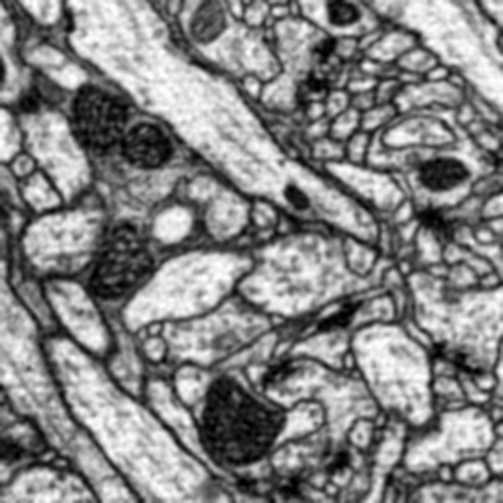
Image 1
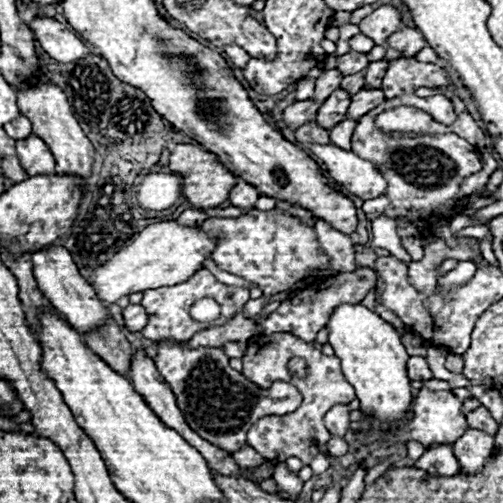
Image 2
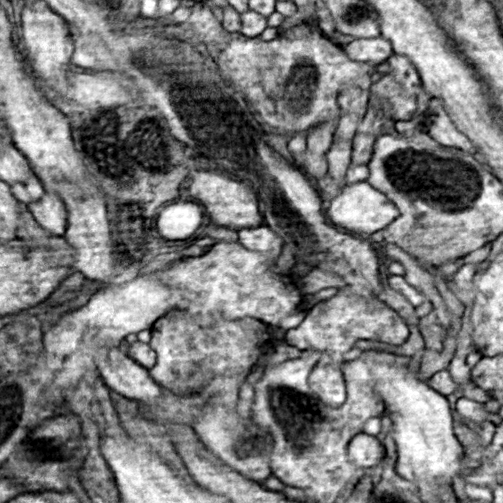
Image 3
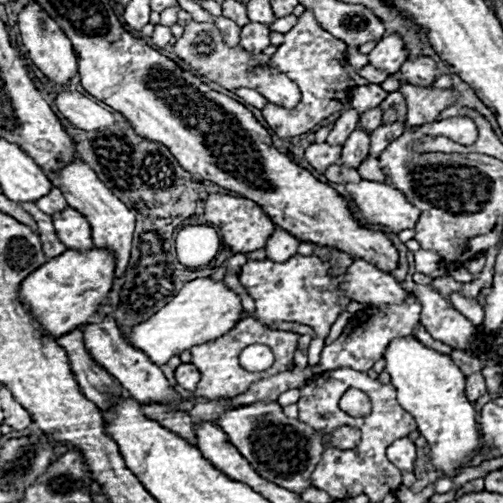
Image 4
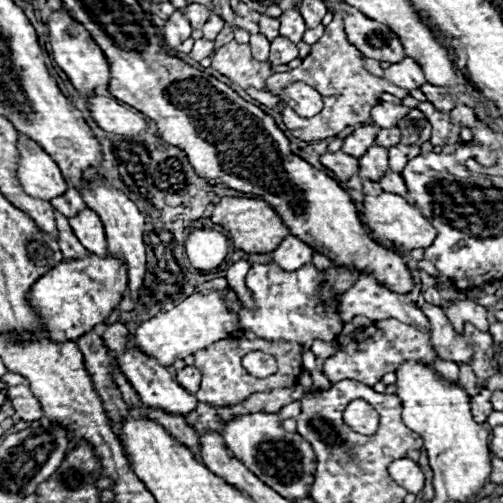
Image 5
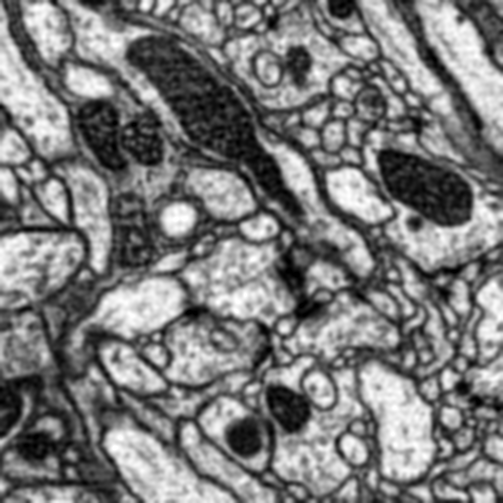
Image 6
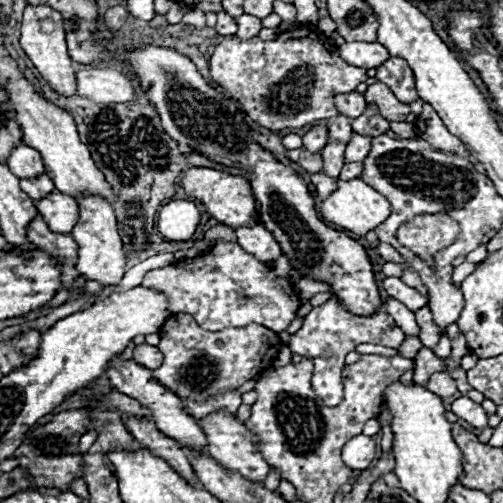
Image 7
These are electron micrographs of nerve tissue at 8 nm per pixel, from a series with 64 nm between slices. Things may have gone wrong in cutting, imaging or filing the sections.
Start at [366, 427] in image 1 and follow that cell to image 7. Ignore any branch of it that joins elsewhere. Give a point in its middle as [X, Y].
[359, 453]

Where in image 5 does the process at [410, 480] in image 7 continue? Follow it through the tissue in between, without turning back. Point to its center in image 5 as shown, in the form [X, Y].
[459, 447]

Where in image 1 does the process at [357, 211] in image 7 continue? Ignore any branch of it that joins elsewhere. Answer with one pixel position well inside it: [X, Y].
[379, 188]

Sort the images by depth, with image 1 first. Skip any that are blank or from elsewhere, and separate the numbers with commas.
1, 2, 4, 5, 6, 3, 7

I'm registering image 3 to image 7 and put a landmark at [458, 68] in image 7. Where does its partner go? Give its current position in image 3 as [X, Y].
[465, 62]

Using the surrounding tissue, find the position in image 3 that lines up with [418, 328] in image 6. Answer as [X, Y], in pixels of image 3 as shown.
[425, 317]

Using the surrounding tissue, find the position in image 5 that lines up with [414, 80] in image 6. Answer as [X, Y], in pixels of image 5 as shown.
[458, 101]

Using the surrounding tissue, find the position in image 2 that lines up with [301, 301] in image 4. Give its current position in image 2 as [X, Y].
[256, 260]

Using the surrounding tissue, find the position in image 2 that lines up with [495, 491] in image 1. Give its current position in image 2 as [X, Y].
[463, 478]

